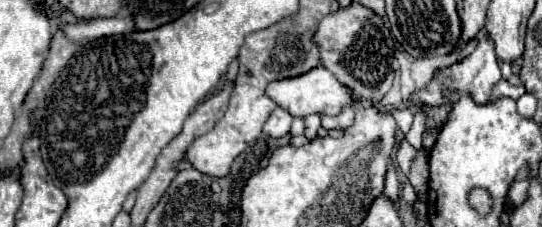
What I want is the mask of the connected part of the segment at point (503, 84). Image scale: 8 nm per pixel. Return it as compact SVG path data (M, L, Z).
M481 34L479 36L479 44L475 48L475 52L467 58L463 58L461 62L449 66L449 68L443 68L439 72L435 72L433 80L419 92L415 92L411 96L413 102L421 104L421 108L427 108L429 112L429 124L443 124L449 116L449 110L451 106L463 96L463 94L469 94L473 96L473 100L477 104L487 104L495 98L501 98L501 96L507 96L507 98L521 98L521 94L525 94L523 88L517 88L513 84L509 84L503 76L501 76L501 70L499 70L499 58L495 54L495 44L493 40L487 36L487 34Z

